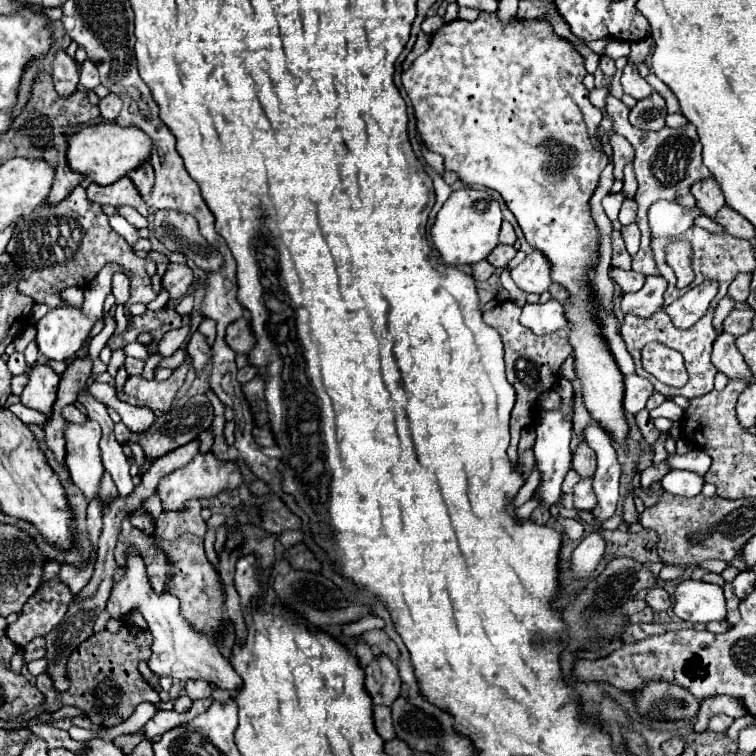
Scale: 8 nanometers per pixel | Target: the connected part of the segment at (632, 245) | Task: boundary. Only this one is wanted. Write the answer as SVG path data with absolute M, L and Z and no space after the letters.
M628 224L628 226L622 226L622 238L626 242L626 250L634 256L638 252L638 246L640 246L640 230L636 224Z

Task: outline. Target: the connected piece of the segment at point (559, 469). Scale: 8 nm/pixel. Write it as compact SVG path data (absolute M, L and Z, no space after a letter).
M564 378L558 380L556 392L562 396L562 408L552 410L552 412L542 412L540 418L536 420L536 444L534 444L534 456L536 456L536 468L540 470L540 484L534 490L532 500L536 500L540 506L552 506L560 500L562 496L562 480L566 472L572 468L572 452L570 452L570 442L572 442L572 384Z

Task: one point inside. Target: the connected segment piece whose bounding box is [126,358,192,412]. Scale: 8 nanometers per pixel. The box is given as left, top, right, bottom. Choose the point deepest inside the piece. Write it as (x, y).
(156, 395)

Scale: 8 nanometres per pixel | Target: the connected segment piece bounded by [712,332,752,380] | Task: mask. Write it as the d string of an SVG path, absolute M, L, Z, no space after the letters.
M722 332L714 344L712 352L712 364L724 372L728 378L744 378L750 380L752 374L748 372L738 348L736 348L736 336Z

